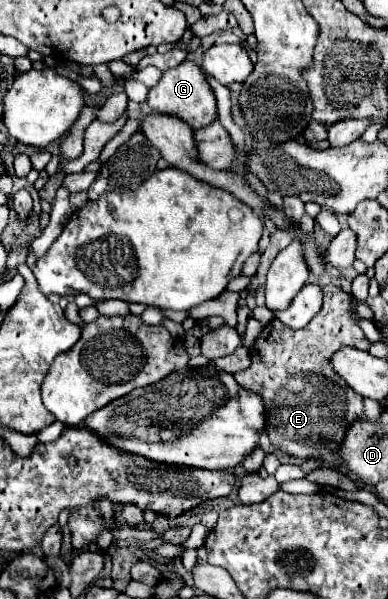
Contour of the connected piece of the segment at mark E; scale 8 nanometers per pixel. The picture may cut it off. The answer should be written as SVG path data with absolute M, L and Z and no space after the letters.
M332 284L322 290L324 306L306 328L294 330L280 320L270 322L250 348L252 366L234 374L238 384L262 394L266 402L268 436L276 448L294 458L334 454L348 428L364 416L364 398L334 372L330 360L344 346L368 350L370 340L350 312L350 296Z

